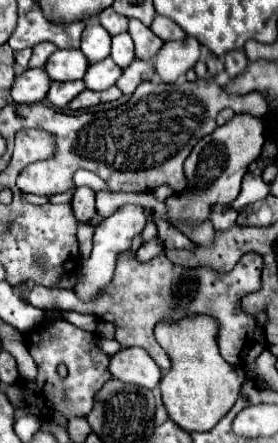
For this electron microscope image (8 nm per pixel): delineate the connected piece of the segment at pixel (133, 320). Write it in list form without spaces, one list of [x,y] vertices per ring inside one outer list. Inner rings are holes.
[[[126,250],[118,254],[114,278],[104,290],[90,302],[84,302],[76,296],[74,290],[60,290],[60,288],[44,288],[34,286],[30,292],[26,286],[20,288],[20,296],[24,296],[30,304],[38,308],[58,308],[58,310],[76,310],[80,314],[94,314],[96,318],[104,322],[112,322],[116,326],[114,338],[122,346],[142,346],[148,350],[148,354],[154,358],[154,362],[162,368],[170,368],[170,356],[162,350],[162,346],[154,338],[154,326],[158,322],[178,322],[188,316],[206,314],[212,316],[218,322],[218,346],[222,352],[222,358],[226,358],[232,366],[244,366],[244,350],[248,350],[254,330],[256,330],[256,318],[250,316],[240,308],[240,300],[246,294],[260,290],[260,272],[262,272],[262,258],[258,254],[244,254],[240,262],[224,274],[214,272],[208,266],[196,266],[196,268],[184,268],[178,264],[172,264],[164,254],[154,256],[148,262],[138,262],[132,250]]]

